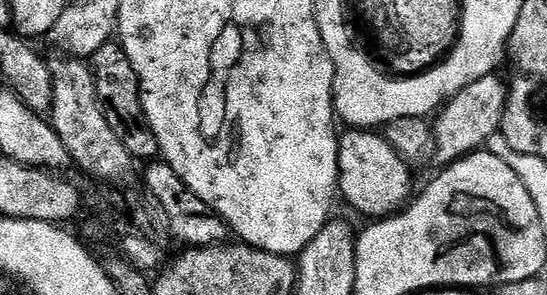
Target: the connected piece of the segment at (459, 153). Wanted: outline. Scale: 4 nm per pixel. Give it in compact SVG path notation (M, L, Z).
M489 75L470 83L462 91L451 94L447 98L448 106L435 114L431 126L431 140L434 142L434 153L440 156L440 165L447 167L477 152L492 136L497 136L500 120L504 117L504 103L507 97L506 81L497 75Z

